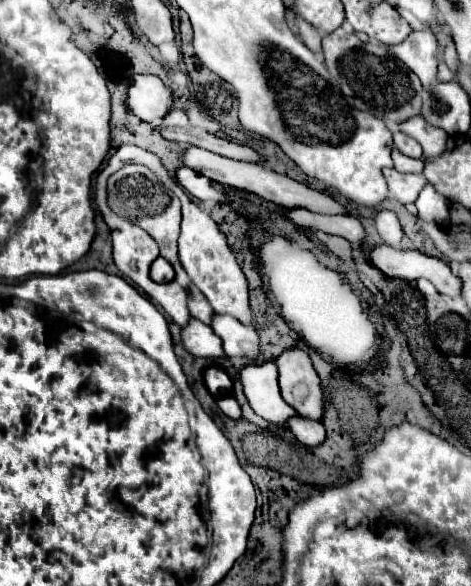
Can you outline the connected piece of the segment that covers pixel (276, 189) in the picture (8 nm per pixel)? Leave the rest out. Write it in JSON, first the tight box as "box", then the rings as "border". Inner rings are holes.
{"box":[183,148,349,214],"border":[[[187,148],[185,154],[183,154],[183,166],[191,168],[191,170],[197,170],[199,174],[215,180],[215,182],[221,182],[221,184],[227,184],[227,186],[233,186],[233,188],[239,188],[239,190],[247,190],[247,192],[253,192],[257,196],[261,196],[263,200],[269,200],[269,202],[275,202],[279,206],[285,206],[285,208],[305,208],[305,210],[313,210],[315,214],[349,214],[345,206],[341,206],[339,202],[335,202],[329,194],[325,192],[319,192],[319,190],[313,190],[309,188],[307,184],[301,184],[301,182],[295,182],[291,180],[289,176],[283,176],[283,174],[277,174],[273,172],[271,168],[265,168],[261,164],[251,164],[251,162],[237,162],[237,160],[231,160],[231,158],[225,158],[225,156],[219,156],[219,154],[213,154],[209,150],[203,150],[203,148]]]}

